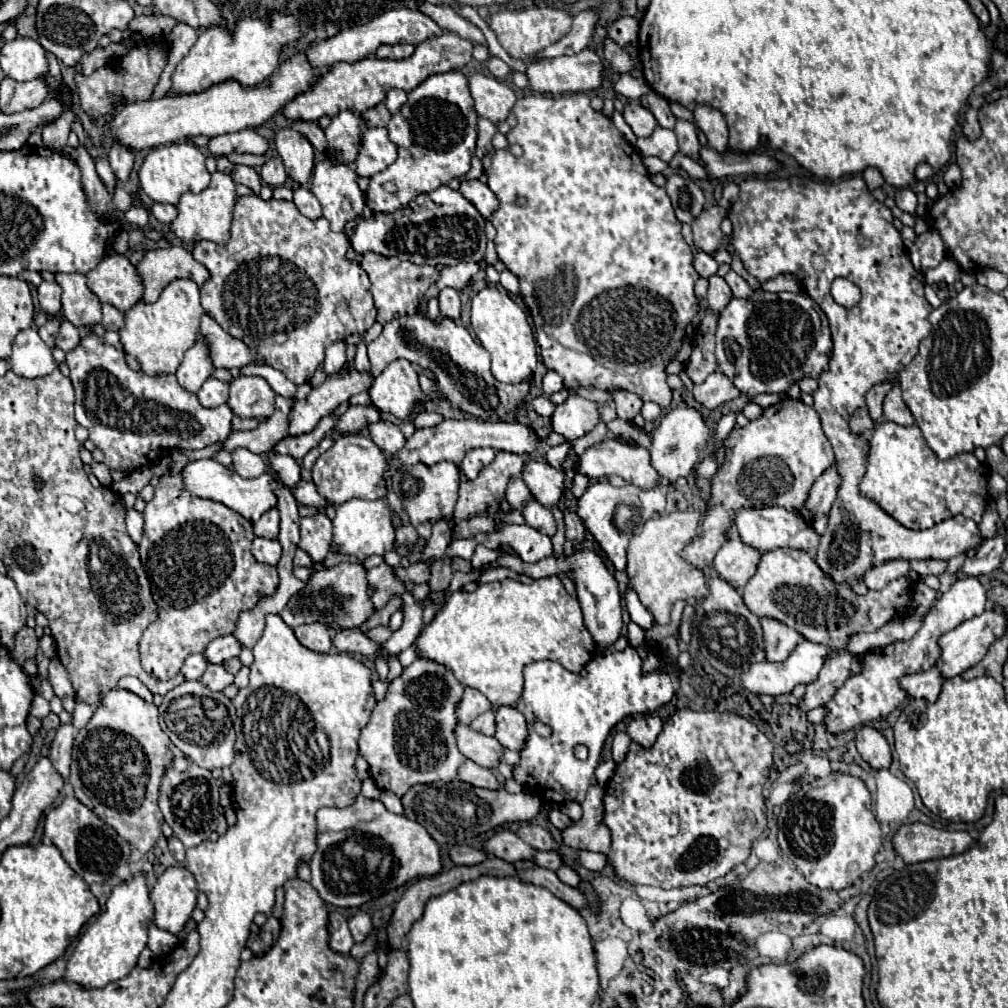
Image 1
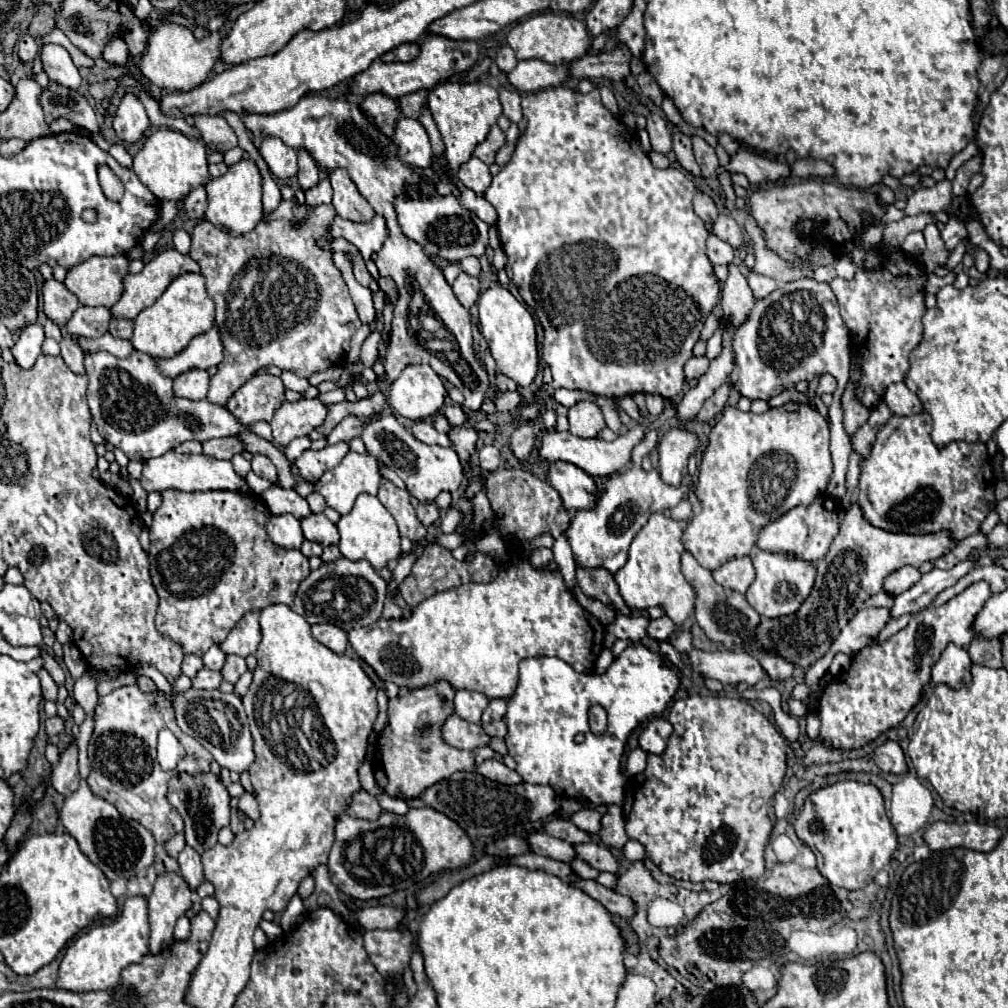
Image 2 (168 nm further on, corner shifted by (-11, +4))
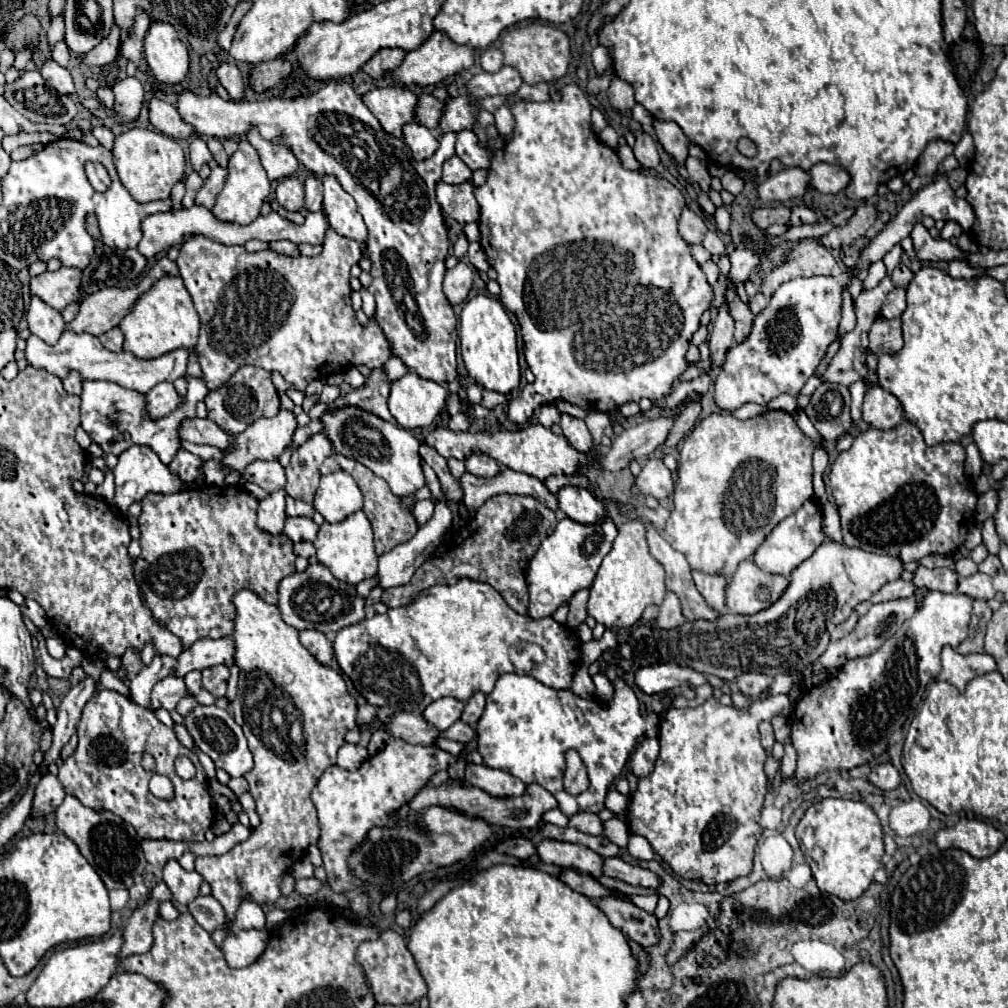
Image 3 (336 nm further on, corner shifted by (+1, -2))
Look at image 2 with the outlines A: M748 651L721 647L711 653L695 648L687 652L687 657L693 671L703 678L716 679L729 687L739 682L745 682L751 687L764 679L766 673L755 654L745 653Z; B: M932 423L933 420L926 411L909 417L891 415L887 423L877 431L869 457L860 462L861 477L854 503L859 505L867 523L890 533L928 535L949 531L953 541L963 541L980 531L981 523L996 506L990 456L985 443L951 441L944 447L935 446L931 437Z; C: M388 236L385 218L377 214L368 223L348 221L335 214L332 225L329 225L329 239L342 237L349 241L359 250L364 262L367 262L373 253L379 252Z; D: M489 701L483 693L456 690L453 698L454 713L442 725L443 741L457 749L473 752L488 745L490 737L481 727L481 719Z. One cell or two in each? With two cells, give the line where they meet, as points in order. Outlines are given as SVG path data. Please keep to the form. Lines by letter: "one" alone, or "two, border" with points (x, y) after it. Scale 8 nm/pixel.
A: one
B: one
C: one
D: two, border (454, 714), (469, 722), (480, 723)

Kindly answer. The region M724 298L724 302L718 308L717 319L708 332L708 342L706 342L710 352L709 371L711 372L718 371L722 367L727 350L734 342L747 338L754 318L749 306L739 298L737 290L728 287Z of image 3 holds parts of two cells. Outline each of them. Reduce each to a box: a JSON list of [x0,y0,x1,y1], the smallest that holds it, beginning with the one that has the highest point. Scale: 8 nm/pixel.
[[724,287,753,342],[706,302,734,372]]

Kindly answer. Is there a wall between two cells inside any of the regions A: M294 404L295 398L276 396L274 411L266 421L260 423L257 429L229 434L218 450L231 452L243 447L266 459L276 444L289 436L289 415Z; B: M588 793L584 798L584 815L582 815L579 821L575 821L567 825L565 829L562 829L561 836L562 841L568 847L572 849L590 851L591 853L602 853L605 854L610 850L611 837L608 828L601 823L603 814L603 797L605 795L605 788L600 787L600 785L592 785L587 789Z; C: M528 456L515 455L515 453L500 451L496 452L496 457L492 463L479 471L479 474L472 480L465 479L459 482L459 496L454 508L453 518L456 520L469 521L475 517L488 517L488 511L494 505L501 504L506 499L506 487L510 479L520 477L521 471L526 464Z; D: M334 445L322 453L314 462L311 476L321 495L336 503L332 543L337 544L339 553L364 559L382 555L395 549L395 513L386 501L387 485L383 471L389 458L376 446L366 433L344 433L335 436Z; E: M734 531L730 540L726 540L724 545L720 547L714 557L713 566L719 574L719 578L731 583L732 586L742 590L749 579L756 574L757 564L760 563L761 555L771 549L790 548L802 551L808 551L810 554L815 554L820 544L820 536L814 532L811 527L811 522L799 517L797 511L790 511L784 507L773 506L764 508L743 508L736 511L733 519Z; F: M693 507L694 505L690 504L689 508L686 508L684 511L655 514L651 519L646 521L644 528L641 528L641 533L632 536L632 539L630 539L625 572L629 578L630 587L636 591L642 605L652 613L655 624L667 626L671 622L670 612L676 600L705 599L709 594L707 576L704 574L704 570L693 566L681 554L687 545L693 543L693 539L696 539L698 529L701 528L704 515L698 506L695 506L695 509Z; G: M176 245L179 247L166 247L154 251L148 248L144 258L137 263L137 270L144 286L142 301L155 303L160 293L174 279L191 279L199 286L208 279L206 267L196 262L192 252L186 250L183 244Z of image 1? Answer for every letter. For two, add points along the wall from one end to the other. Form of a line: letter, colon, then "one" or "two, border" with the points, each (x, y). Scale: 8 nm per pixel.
A: one
B: one
C: one
D: two, border (384, 498), (349, 498), (336, 507)
E: two, border (734, 531), (744, 542), (754, 546), (762, 554)
F: one
G: one

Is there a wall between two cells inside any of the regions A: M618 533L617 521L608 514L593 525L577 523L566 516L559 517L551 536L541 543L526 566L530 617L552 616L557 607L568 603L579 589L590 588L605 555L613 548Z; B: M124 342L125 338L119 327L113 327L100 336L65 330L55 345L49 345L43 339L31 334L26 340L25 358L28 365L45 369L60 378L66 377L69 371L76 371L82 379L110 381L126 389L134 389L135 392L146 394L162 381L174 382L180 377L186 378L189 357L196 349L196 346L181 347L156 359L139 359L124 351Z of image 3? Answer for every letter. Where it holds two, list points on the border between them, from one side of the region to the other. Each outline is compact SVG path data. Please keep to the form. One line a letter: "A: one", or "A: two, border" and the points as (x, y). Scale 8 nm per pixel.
A: one
B: two, border (98, 336), (98, 340), (106, 348), (114, 352), (123, 350)

